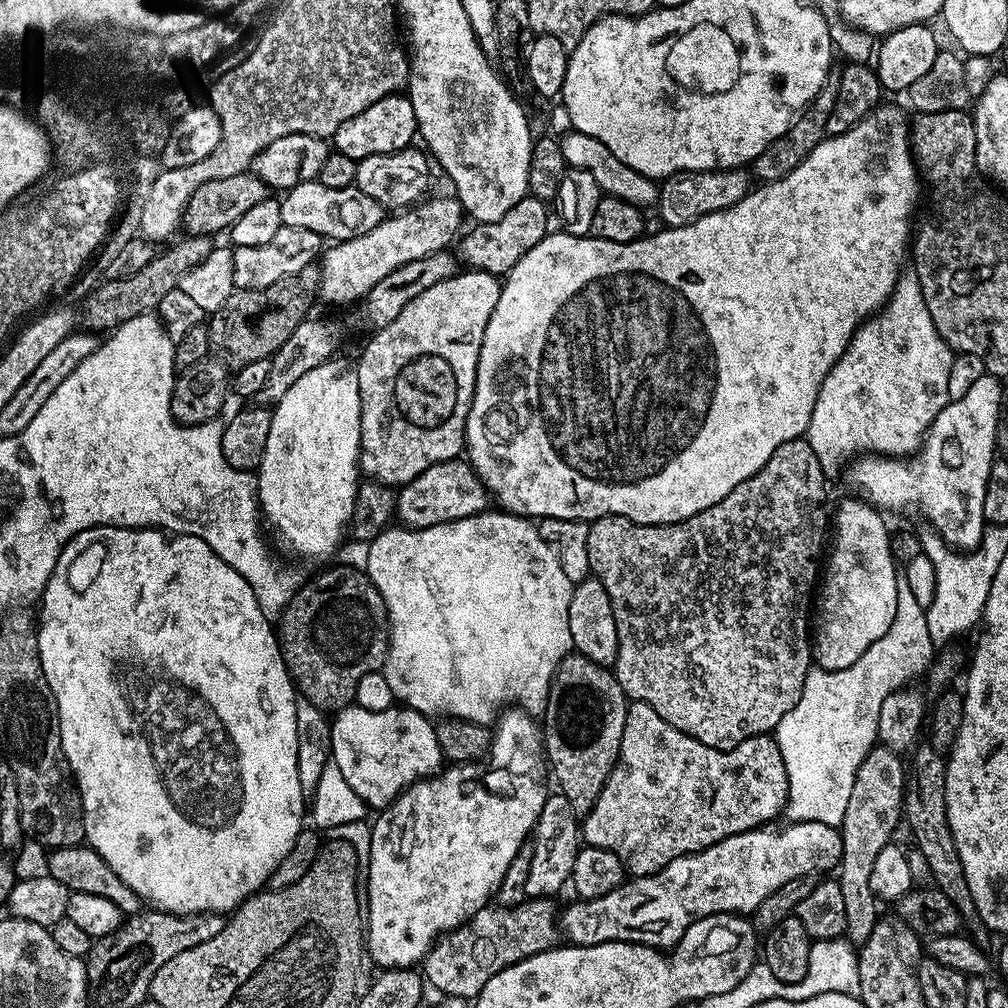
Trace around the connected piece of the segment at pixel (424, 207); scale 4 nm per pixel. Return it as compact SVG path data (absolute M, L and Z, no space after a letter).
M455 195L436 196L433 200L427 200L399 214L389 215L381 224L374 226L370 234L333 243L329 247L332 249L329 252L327 249L318 260L319 299L324 299L328 304L351 305L353 302L359 302L377 282L386 278L386 274L398 270L398 266L414 262L414 258L426 258L426 254L431 252L445 251L451 245L448 243L457 239L456 231L460 228L460 219L465 219L466 213Z

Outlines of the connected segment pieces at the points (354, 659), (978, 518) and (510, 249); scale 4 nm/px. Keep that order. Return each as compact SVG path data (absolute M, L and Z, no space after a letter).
M340 564L337 568L328 568L325 572L317 574L313 580L308 580L304 585L297 587L293 591L288 605L284 607L284 613L278 617L278 639L280 641L280 653L284 659L284 665L288 667L288 672L292 675L292 683L299 695L308 700L316 708L325 714L335 714L341 708L349 707L355 701L356 691L358 690L358 681L367 674L367 672L378 672L383 669L384 659L388 653L388 611L382 602L382 594L372 584L367 571L356 568L347 568Z
M985 375L970 386L970 390L960 400L953 400L934 418L934 422L924 433L924 443L918 451L907 457L877 456L864 454L847 465L846 476L852 483L853 493L877 510L888 512L917 512L928 519L927 527L938 533L953 550L971 550L980 545L984 536L986 521L986 482L990 476L993 460L998 456L996 433L1001 431L1000 407L1004 404L1004 388L999 379Z
M532 195L521 198L517 204L510 206L498 222L489 224L476 224L473 232L459 241L458 256L461 261L464 260L469 269L477 272L490 272L493 274L507 274L510 269L518 263L542 238L549 235L550 229L546 226L546 218L550 214L550 208L547 203Z

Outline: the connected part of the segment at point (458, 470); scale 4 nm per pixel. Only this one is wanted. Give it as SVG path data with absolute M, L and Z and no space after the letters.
M467 459L438 462L430 470L422 470L418 478L403 485L396 495L395 519L406 528L429 528L462 518L478 516L489 507L487 488Z

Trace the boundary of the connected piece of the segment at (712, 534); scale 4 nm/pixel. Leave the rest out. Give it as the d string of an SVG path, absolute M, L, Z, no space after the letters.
M801 438L790 442L782 442L782 446L778 446L778 450L774 450L774 454L770 454L770 462L766 462L766 466L762 466L762 470L758 470L758 474L746 478L746 482L734 486L734 490L730 490L730 494L726 494L726 498L722 498L722 502L714 502L714 506L710 506L690 518L679 520L677 524L639 524L625 516L599 516L597 520L588 524L588 553L590 554L590 566L592 567L591 575L598 577L602 582L602 586L606 586L606 594L610 594L610 606L614 606L614 622L618 622L618 654L614 665L614 675L629 701L650 706L650 710L654 710L654 714L661 716L670 726L682 730L687 736L694 738L700 744L716 748L720 752L728 752L731 748L736 748L742 742L746 742L746 738L771 733L778 726L778 722L782 722L782 718L786 718L786 714L790 714L790 710L794 710L794 706L802 694L802 686L806 682L808 669L813 667L814 664L810 617L814 612L814 593L817 591L818 577L822 572L822 557L825 555L826 541L830 536L830 504L828 508L827 483L829 484L829 481L826 479L822 466L818 462L818 454L814 454L814 450L808 445L807 439Z

